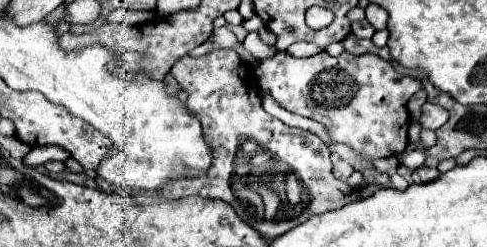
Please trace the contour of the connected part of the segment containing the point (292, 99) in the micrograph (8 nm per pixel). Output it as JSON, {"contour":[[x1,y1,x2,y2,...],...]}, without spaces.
{"contour":[[277,52,261,60,255,76,257,86,271,92,281,108,321,122,335,142,343,142,367,158,389,158,405,152,409,144,407,102,423,88,421,80,401,76,391,62,375,54,353,56,349,52,337,58,327,52,309,58]]}

